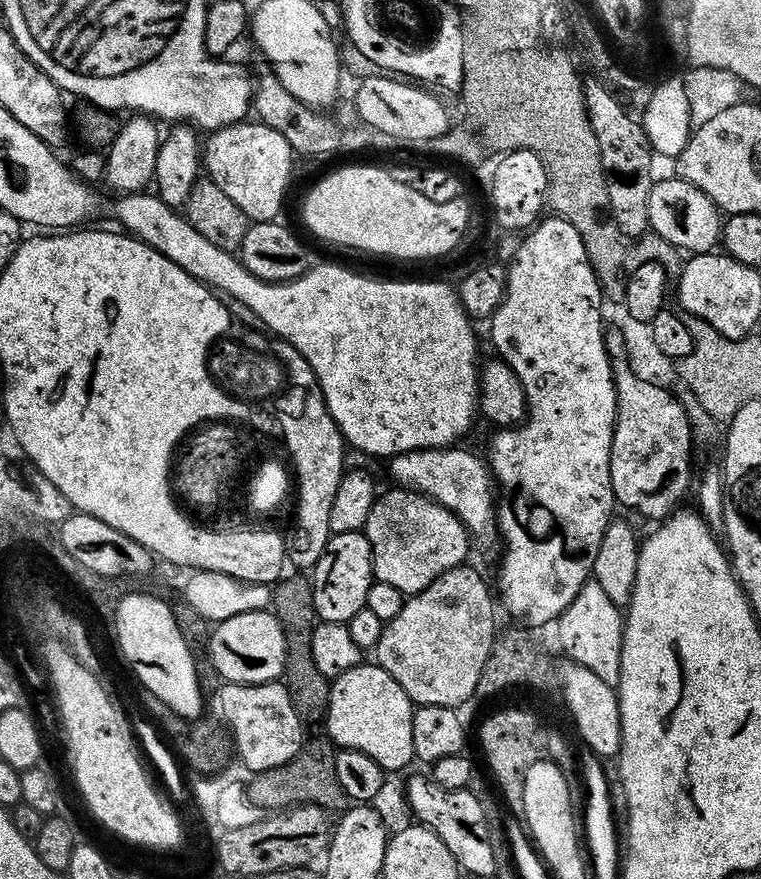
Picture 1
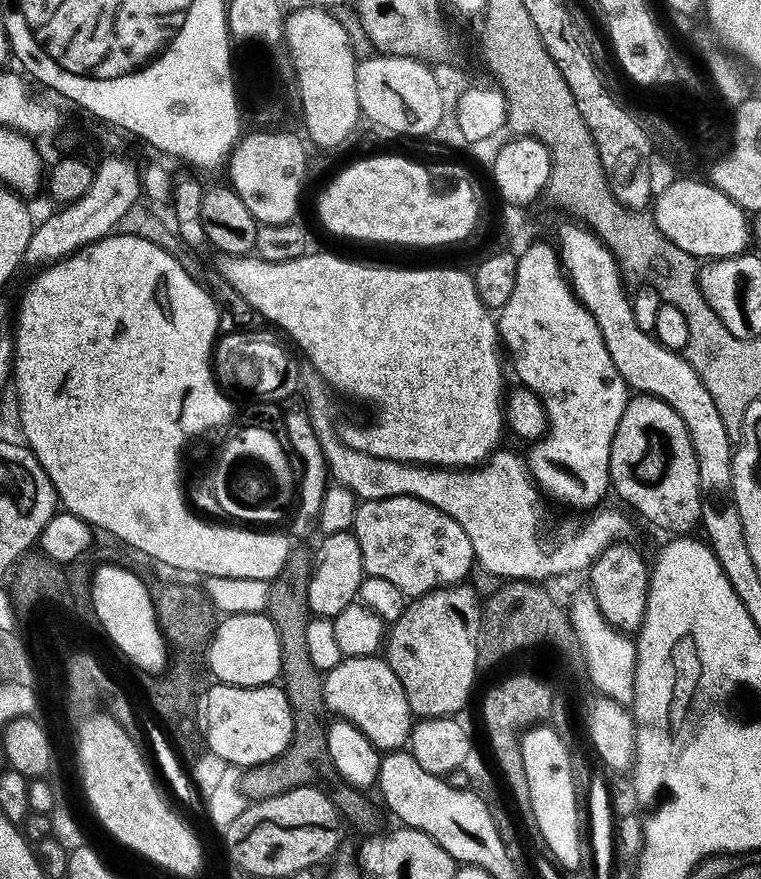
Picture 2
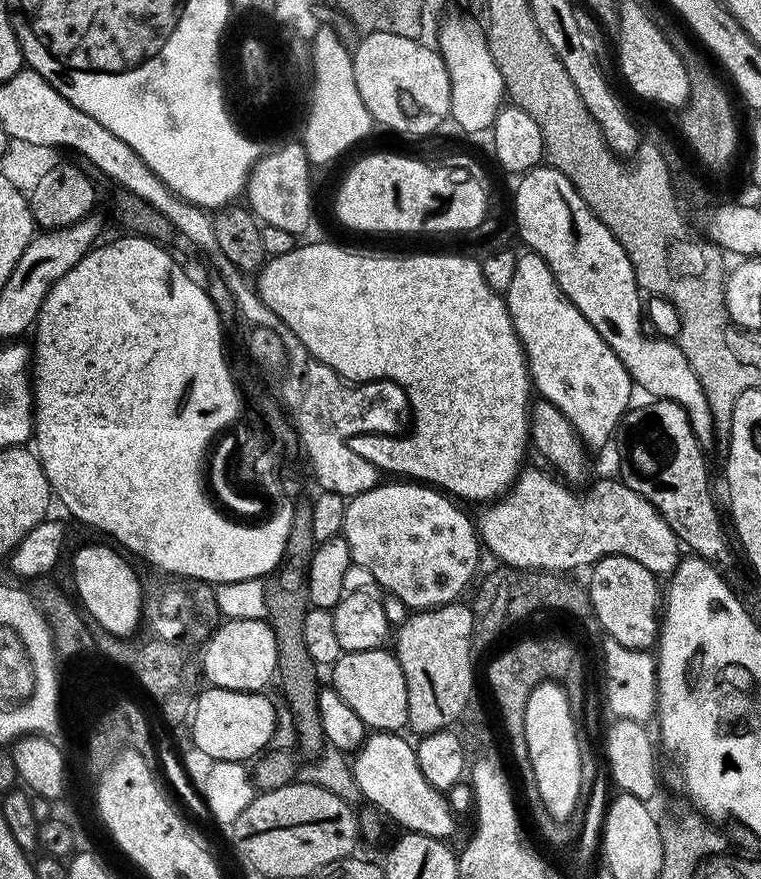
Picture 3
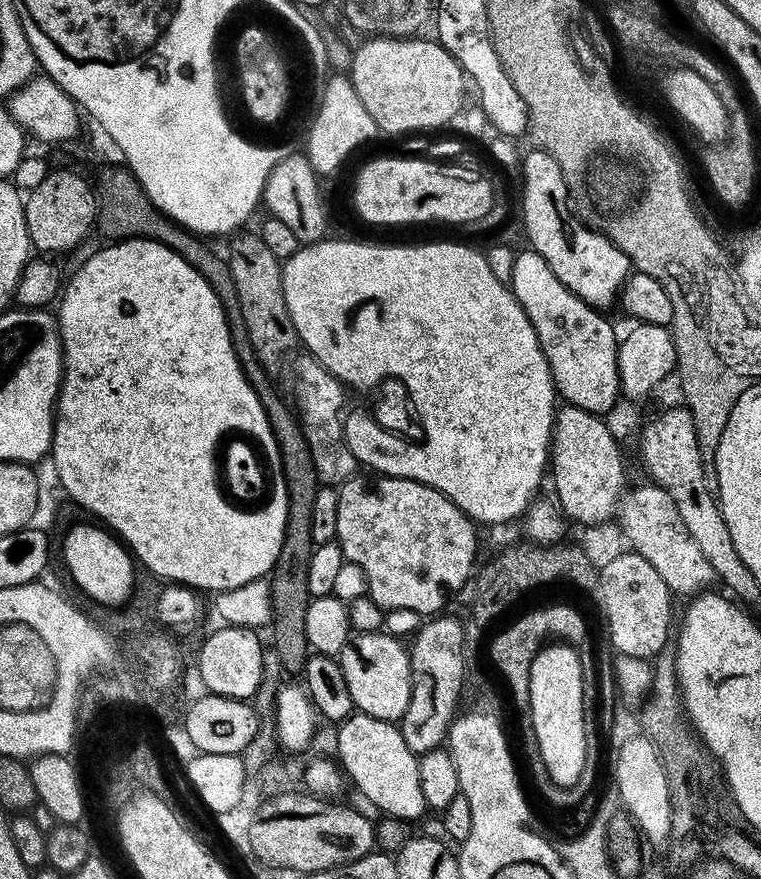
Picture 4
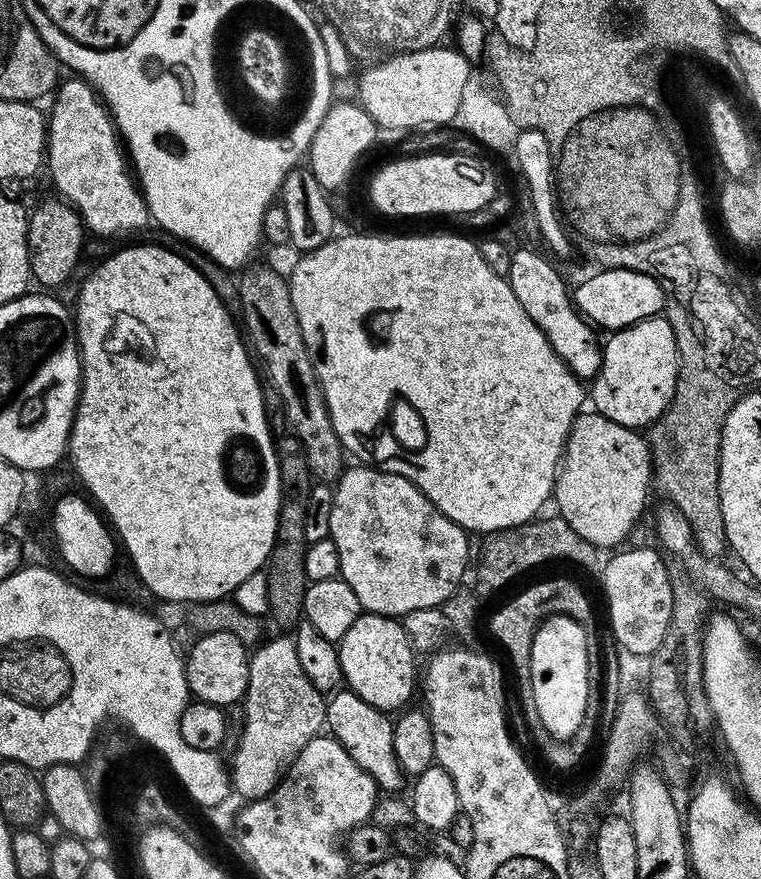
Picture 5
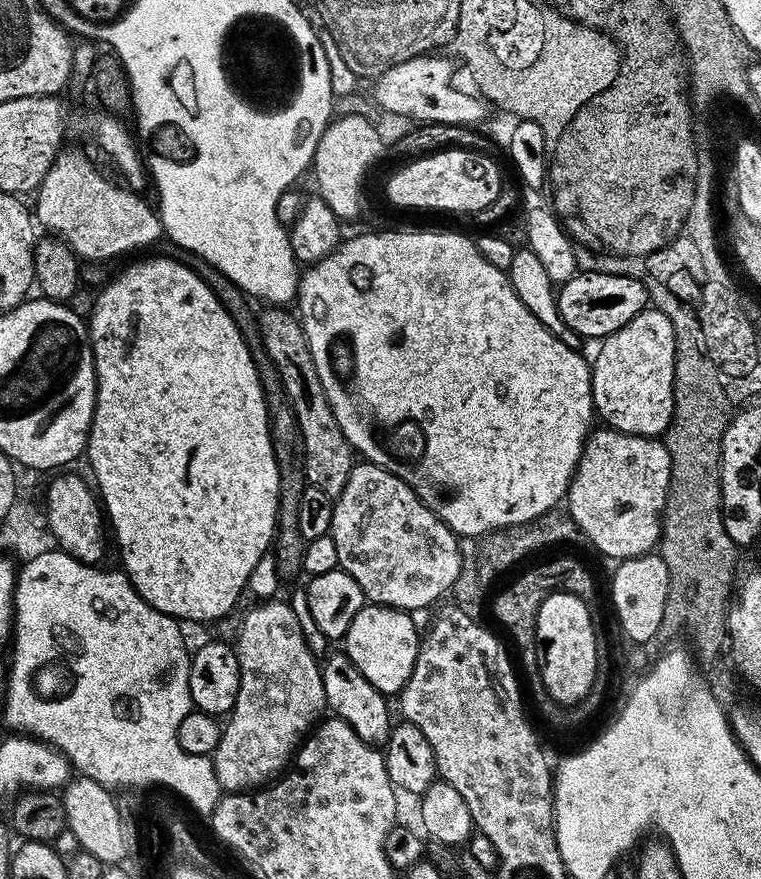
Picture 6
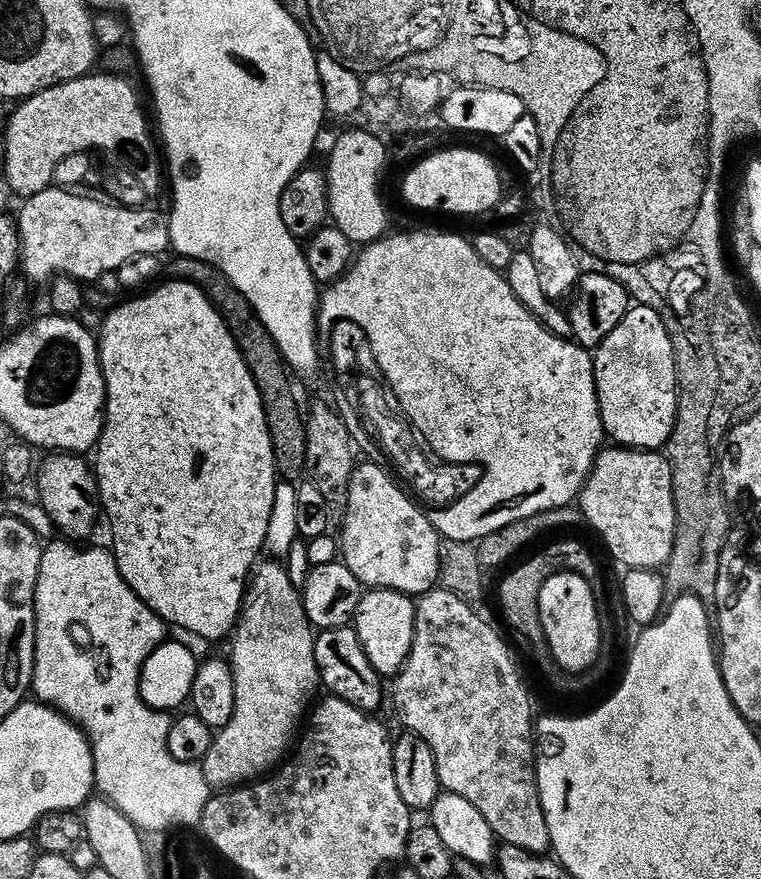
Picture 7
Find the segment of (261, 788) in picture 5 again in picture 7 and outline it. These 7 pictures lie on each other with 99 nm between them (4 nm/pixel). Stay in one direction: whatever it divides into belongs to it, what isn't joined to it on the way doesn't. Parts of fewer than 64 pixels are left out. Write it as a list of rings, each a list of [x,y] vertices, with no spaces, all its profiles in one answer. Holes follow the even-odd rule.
[[[268,558],[265,561],[265,564],[257,563],[251,573],[250,583],[240,605],[240,614],[230,636],[234,710],[230,714],[230,722],[226,722],[226,726],[222,726],[213,735],[210,750],[206,750],[202,761],[204,777],[212,790],[243,786],[275,769],[285,759],[293,743],[292,731],[299,724],[301,727],[313,703],[312,695],[320,684],[320,675],[314,662],[314,629],[304,613],[297,585],[296,588],[292,585],[292,580],[279,559]]]

